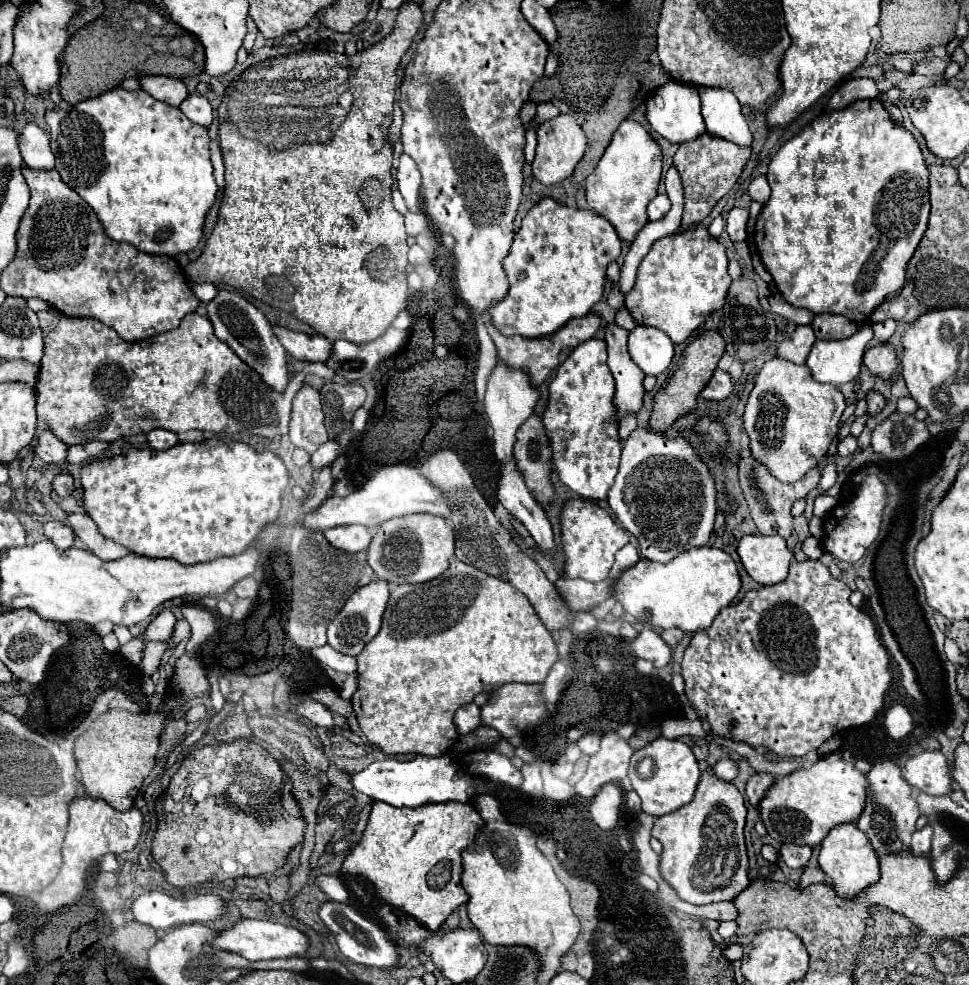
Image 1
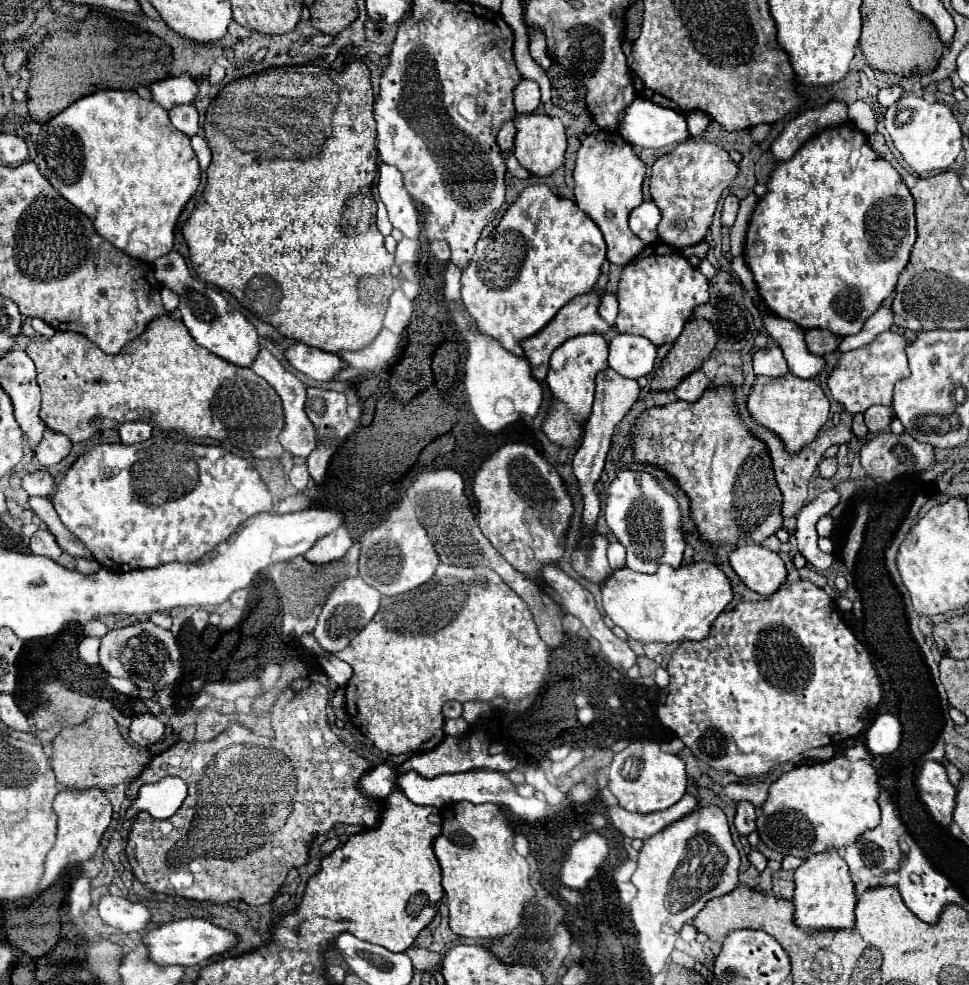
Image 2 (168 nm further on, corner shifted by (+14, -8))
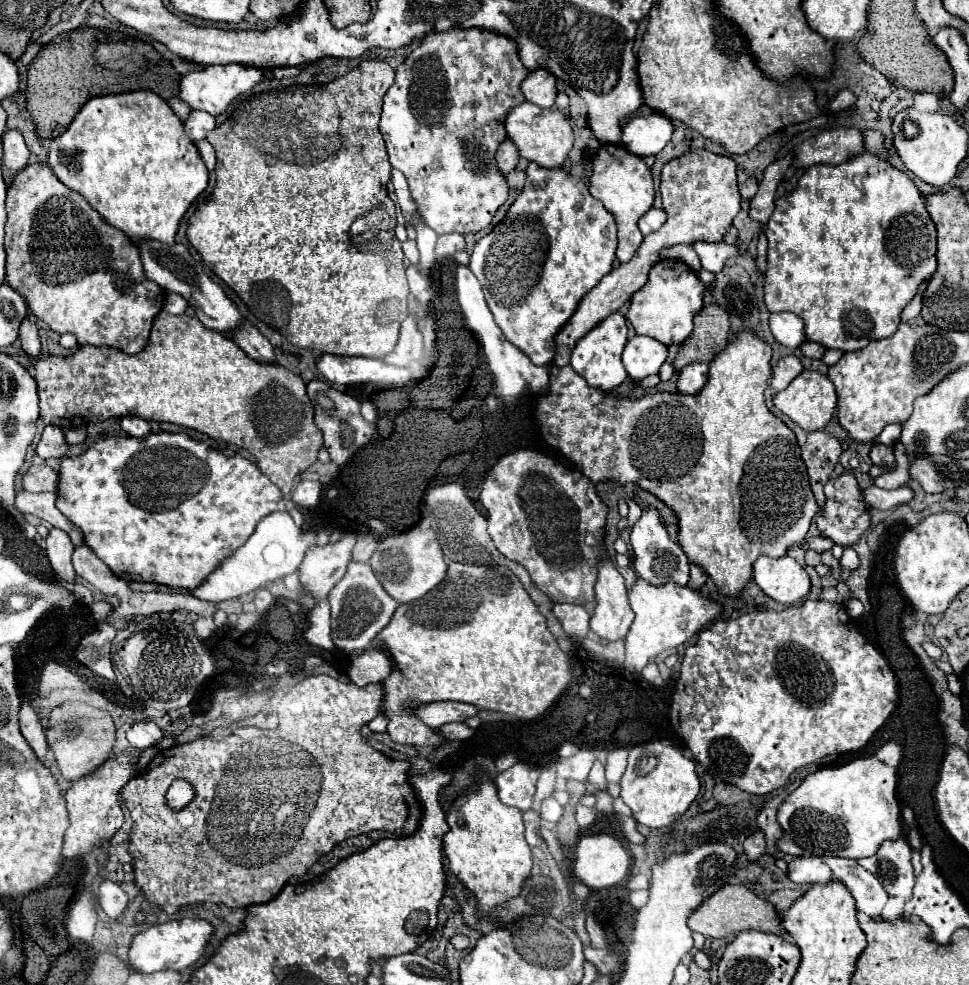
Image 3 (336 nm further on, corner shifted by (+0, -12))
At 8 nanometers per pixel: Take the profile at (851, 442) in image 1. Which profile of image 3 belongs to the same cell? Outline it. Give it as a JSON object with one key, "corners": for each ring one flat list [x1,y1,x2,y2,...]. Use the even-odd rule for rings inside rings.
{"corners":[[848,472,840,474,838,478,830,478,828,484,824,486,824,494,826,494,826,504,822,508,822,516,816,518,818,532,824,538,830,538,834,544,844,546,844,548,856,544,860,540,860,536,872,526,870,512,862,500,862,490,860,490,856,478]]}

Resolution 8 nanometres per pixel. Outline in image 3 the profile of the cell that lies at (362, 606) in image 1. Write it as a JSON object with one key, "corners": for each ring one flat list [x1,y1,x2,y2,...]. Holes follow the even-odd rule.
{"corners":[[354,560,352,564,348,564,348,572,344,574,344,578,328,594,328,600,332,606,332,640,336,648,344,652,366,650,380,634,380,630,386,628,388,620,392,620,392,614,398,608,398,602,392,600,376,580,370,564]]}

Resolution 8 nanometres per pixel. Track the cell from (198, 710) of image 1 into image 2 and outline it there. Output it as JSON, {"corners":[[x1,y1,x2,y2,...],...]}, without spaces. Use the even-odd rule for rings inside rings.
{"corners":[[138,714,130,724,130,738,140,746,148,746,148,744,156,744,162,738,164,730,166,726,158,716]]}

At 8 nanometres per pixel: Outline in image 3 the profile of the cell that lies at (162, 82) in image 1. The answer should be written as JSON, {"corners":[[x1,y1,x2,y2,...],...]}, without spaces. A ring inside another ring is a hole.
{"corners":[[224,64,224,66,208,66,202,70,194,70,182,76,180,82,180,98,188,102,194,110,204,110,212,116,222,114,240,94,252,90,256,84,264,80,264,70,256,66,244,64]]}

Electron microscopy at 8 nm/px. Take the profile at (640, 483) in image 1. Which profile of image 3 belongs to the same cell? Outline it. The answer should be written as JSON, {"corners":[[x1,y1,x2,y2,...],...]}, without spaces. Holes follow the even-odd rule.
{"corners":[[650,508,646,512,642,512,642,518,632,526,632,534,630,534,630,546,634,550,634,570,638,574,638,578,646,580,652,586,664,586,668,582,686,586,688,576,690,576,690,564,686,554,682,552,682,548,670,540,668,532,664,530,664,524,660,524,660,514,656,508]]}

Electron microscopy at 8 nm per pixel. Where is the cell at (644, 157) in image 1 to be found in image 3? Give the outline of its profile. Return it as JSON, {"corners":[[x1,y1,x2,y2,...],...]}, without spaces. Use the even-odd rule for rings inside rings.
{"corners":[[602,144,592,162,592,176,588,178,590,194,602,200,604,208,614,214,618,224,618,250,616,258,620,264,628,262,638,246,642,244,642,232,638,230,638,220,644,212,652,208,654,202,654,188,652,188,652,174,650,168,642,162,642,158,630,154,622,146,616,144]]}

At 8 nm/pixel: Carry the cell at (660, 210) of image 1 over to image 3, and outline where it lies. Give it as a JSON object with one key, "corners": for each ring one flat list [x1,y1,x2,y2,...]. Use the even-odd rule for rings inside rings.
{"corners":[[650,208,638,222,640,226,640,232,646,236,650,232,656,232,662,224,666,222,666,212,664,210,658,210,658,208]]}

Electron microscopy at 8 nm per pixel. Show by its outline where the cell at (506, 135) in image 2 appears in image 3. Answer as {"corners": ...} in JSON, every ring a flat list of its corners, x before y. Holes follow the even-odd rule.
{"corners":[[510,140,502,142,498,152,496,152,496,168,500,168,500,172,508,174,510,170,516,168,516,164,518,164,518,150,516,150,516,146]]}

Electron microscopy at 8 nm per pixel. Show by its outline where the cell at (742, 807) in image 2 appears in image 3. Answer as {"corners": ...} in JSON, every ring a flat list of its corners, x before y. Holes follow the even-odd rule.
{"corners":[[764,832,752,834,752,836,744,842,744,852,746,852,746,856,748,856,750,862,758,860,758,858,766,852,766,838,764,838]]}

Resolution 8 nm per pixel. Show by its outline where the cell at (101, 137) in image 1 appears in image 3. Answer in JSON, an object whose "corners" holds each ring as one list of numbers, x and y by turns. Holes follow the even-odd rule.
{"corners":[[150,90,90,98,76,114,70,128,50,144,50,168,68,188,80,192,88,204,114,228,132,240,152,238,174,244,180,218,194,198,208,186,208,170,198,148,188,140,182,120,172,112,166,100]]}

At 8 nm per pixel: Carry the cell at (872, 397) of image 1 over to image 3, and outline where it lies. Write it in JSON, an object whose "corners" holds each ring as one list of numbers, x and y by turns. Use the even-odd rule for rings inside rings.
{"corners":[[874,444,872,446,872,452,870,452,870,458,876,466,882,466,882,468,894,468,896,464,896,458,894,458,894,448,892,446,882,446,882,444]]}

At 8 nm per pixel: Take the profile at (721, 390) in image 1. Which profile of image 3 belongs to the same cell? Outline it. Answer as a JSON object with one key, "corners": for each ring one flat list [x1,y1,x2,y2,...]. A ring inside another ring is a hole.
{"corners":[[692,362,688,366,682,368,682,372,678,374,678,390,684,392,684,394,694,394,694,392,700,392,702,386,706,384,708,380,708,364,704,362]]}

